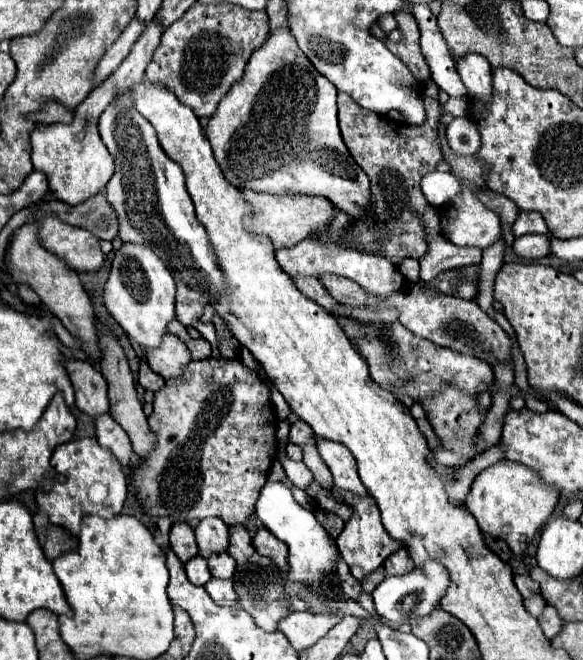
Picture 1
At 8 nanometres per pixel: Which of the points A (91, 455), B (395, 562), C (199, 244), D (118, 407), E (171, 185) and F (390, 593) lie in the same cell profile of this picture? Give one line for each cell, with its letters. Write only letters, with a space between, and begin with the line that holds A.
A
B
C E
D
F

